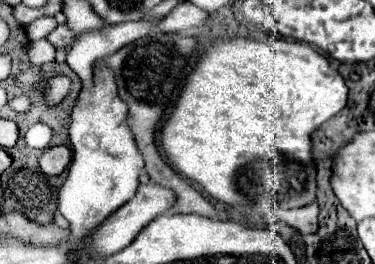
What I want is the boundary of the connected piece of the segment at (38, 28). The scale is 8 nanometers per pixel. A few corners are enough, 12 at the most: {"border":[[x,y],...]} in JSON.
{"border":[[41,17],[27,27],[30,40],[45,38],[57,25]]}

